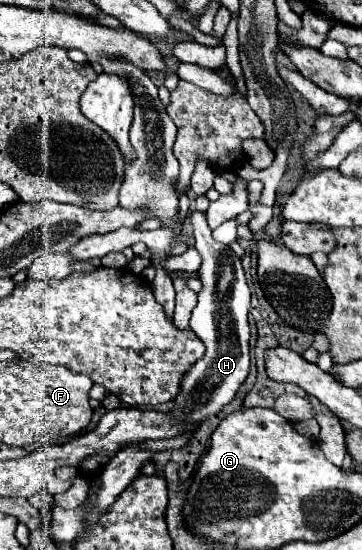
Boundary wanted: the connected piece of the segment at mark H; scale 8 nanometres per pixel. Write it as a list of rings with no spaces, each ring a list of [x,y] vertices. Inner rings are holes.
[[[191,211],[189,221],[193,225],[195,235],[195,249],[201,253],[203,263],[199,269],[199,279],[203,283],[203,289],[199,293],[199,303],[191,313],[191,329],[203,339],[207,351],[205,357],[187,373],[187,379],[183,379],[183,393],[177,395],[175,407],[171,413],[185,421],[205,421],[209,415],[215,415],[221,411],[223,405],[227,405],[237,389],[243,385],[243,381],[249,375],[249,297],[251,291],[247,287],[245,271],[241,265],[241,259],[227,249],[227,245],[213,239],[211,229],[207,225],[207,217],[201,211]],[[231,263],[233,267],[233,279],[227,285],[227,289],[221,293],[217,287],[221,265]]]

